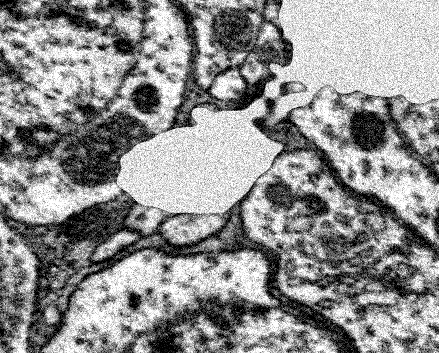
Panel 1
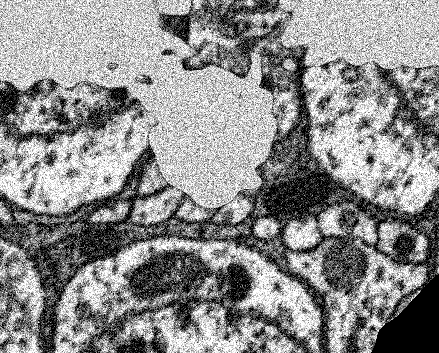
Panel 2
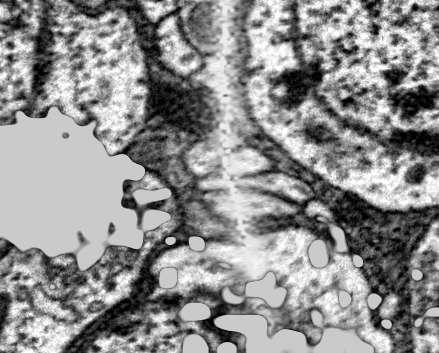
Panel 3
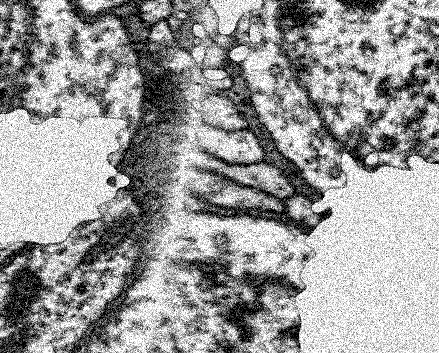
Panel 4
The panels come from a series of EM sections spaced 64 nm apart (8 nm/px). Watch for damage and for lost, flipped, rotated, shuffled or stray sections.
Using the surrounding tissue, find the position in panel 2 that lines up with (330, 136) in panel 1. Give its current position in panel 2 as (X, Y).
(326, 117)

